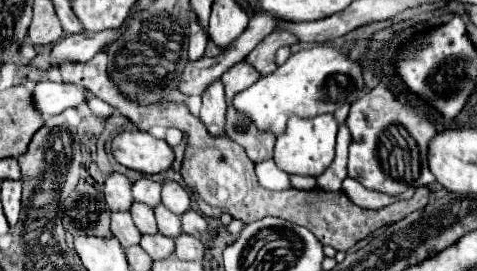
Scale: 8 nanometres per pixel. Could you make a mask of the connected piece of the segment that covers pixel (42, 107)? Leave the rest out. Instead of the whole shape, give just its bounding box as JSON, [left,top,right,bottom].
[34,83,86,115]

